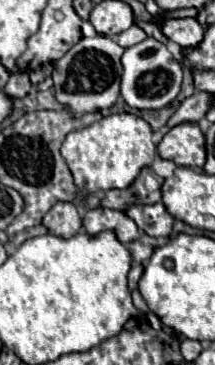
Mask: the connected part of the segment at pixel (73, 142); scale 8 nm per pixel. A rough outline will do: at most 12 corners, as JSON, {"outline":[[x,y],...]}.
{"outline":[[129,112],[67,134],[77,188],[127,188],[155,158]]}

